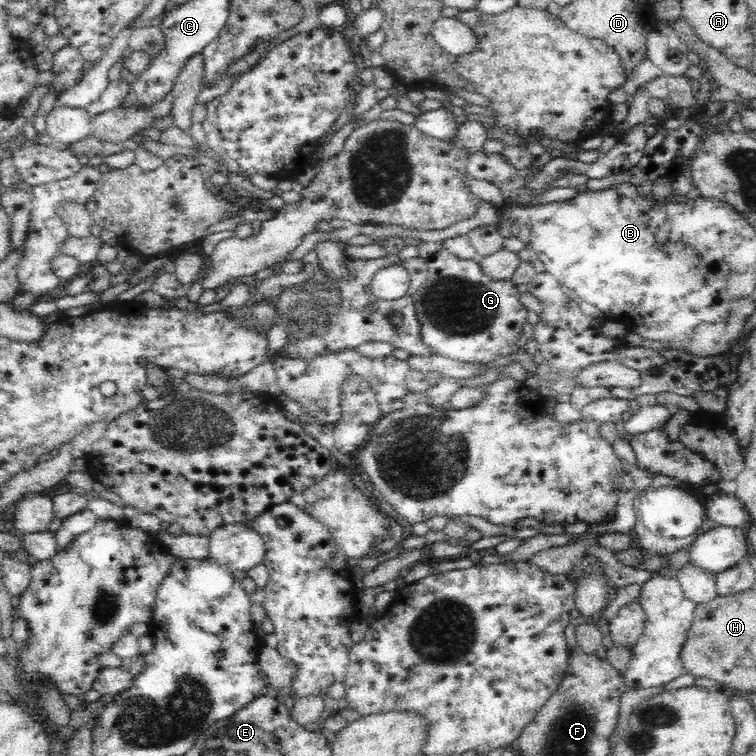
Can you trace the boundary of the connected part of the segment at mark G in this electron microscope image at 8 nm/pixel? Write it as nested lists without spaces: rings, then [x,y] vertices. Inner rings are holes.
[[[427,241],[418,243],[418,258],[426,260],[429,269],[427,280],[413,294],[415,309],[420,321],[420,336],[432,354],[446,356],[454,360],[470,363],[489,363],[508,356],[524,347],[528,331],[528,308],[520,302],[517,284],[510,280],[489,278],[478,261],[463,260],[450,253],[443,242]]]

